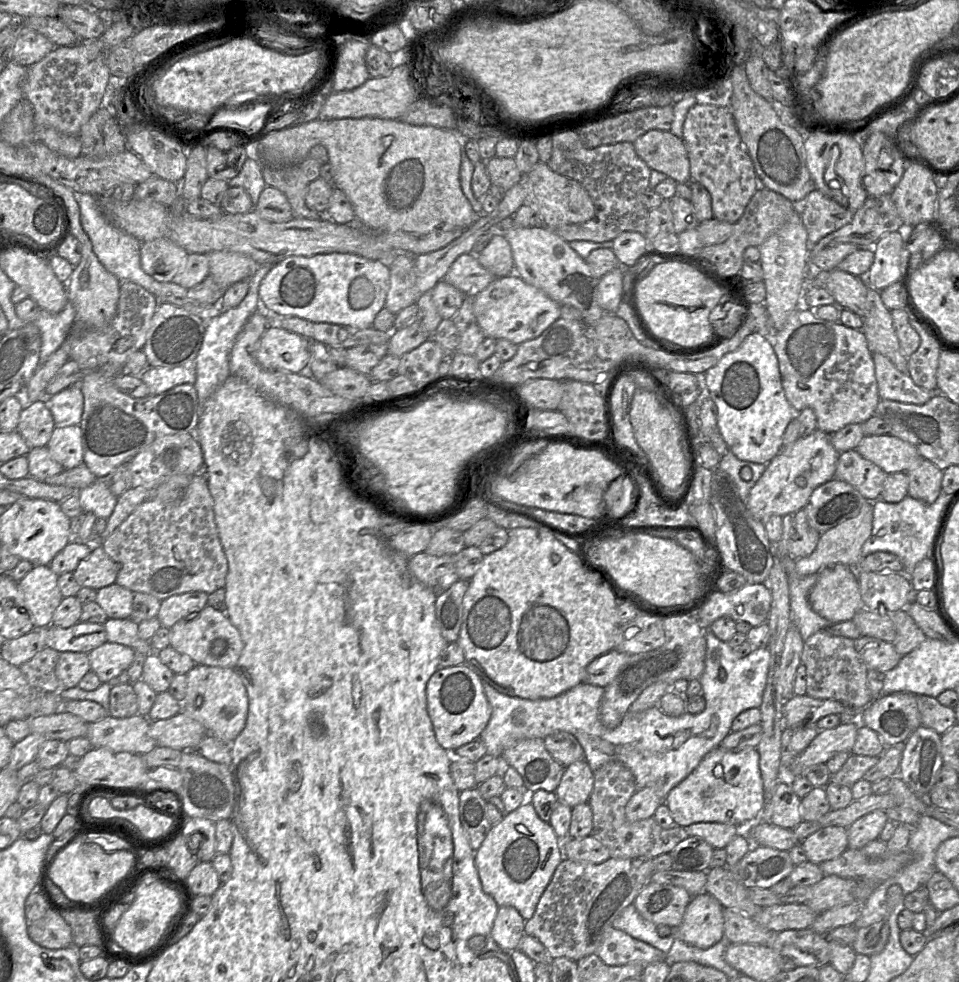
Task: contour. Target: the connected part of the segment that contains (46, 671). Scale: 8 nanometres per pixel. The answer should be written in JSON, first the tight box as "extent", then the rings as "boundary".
{"extent":[20,647,62,693],"boundary":[[[46,647],[20,666],[33,687],[51,693],[60,691],[60,682],[56,677],[56,665],[60,653],[62,652]]]}

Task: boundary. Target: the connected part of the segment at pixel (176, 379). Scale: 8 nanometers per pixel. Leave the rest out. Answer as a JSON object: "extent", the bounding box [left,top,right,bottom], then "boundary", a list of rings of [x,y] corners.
{"extent":[139,364,196,395],"boundary":[[[194,364],[175,368],[149,367],[139,377],[149,388],[150,395],[159,395],[180,384],[194,384],[196,369]]]}

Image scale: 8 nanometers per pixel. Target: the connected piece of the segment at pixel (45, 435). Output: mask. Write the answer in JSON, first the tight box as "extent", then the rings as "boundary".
{"extent":[17,400,56,448],"boundary":[[[42,400],[26,404],[22,410],[17,431],[30,448],[46,446],[56,428],[53,416]]]}

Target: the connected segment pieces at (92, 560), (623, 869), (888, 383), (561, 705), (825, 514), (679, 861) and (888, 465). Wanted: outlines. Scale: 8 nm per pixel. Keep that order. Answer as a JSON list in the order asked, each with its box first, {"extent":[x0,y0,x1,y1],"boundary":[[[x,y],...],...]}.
[{"extent":[73,545,118,590],"boundary":[[[94,545],[87,558],[81,560],[73,571],[81,587],[95,590],[116,583],[118,564],[110,558],[102,545]]]},{"extent":[525,858,654,961],"boundary":[[[563,858],[541,895],[533,916],[525,922],[526,935],[538,939],[548,950],[550,958],[566,957],[579,961],[596,953],[604,932],[613,927],[613,921],[622,911],[634,903],[642,889],[650,882],[654,873],[653,858],[633,859],[609,858],[600,864],[572,861]]]},{"extent":[872,353,940,404],"boundary":[[[872,353],[880,399],[903,403],[923,404],[940,391],[917,386],[908,373],[901,372],[890,359],[880,353]]]},{"extent":[480,632,770,796],"boundary":[[[712,632],[706,633],[705,668],[699,681],[702,685],[702,696],[706,707],[698,714],[684,713],[680,716],[666,715],[658,706],[642,712],[627,712],[621,723],[615,728],[606,727],[599,718],[599,709],[604,694],[604,687],[588,683],[579,683],[562,694],[547,699],[528,700],[510,697],[499,693],[486,682],[483,688],[489,704],[492,707],[491,717],[482,731],[480,739],[484,742],[488,755],[500,758],[504,750],[513,746],[517,741],[528,738],[542,738],[564,731],[572,734],[582,746],[585,761],[595,772],[609,761],[618,761],[626,766],[633,774],[637,789],[653,787],[661,790],[661,796],[669,792],[683,781],[711,750],[719,747],[722,740],[730,733],[733,720],[743,711],[759,708],[767,684],[770,663],[770,651],[767,647],[754,649],[745,657],[737,657],[732,647],[718,639]]]},{"extent":[804,479,867,533],"boundary":[[[831,479],[811,494],[804,510],[809,524],[820,533],[858,515],[867,499],[849,483]]]},{"extent":[669,836,714,871],"boundary":[[[689,836],[669,852],[672,857],[672,870],[707,871],[710,866],[714,848],[704,839]]]},{"extent":[856,434,924,474],"boundary":[[[890,434],[866,435],[856,450],[887,474],[908,474],[908,470],[916,467],[921,459],[924,459],[913,444]]]}]

